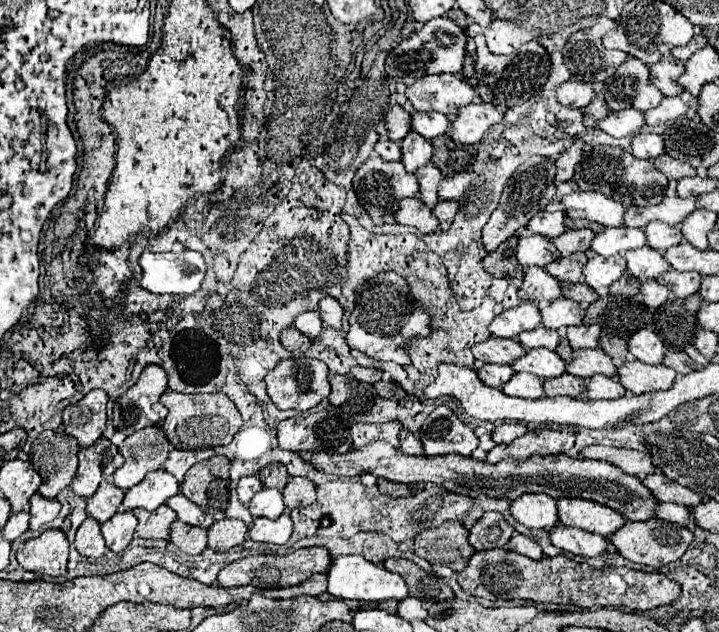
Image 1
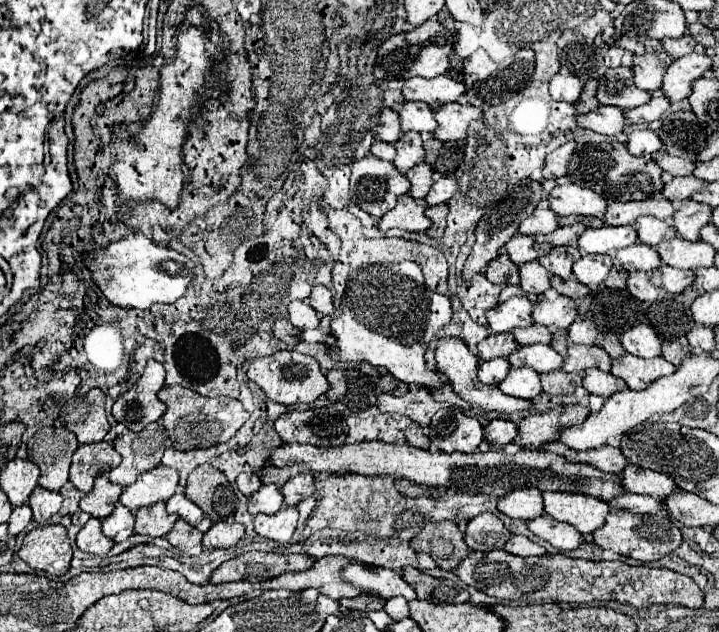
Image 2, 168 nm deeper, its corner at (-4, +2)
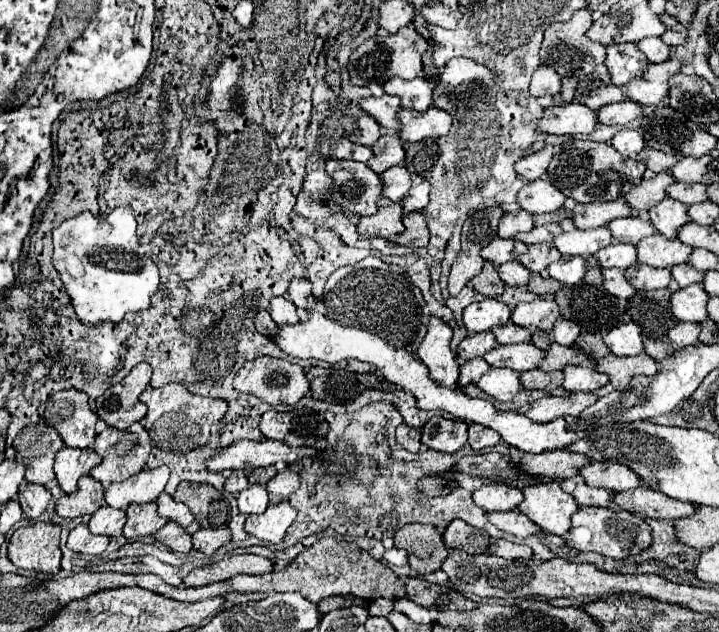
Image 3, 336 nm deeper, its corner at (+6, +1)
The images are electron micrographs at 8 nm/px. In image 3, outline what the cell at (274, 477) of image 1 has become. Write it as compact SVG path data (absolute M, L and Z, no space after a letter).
M266 466L266 468L254 468L250 474L248 474L248 480L250 484L262 484L266 486L268 480L272 480L276 476L276 466Z

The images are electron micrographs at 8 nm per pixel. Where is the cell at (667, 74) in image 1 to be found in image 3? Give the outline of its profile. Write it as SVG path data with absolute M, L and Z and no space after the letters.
M610 44L606 46L606 60L604 60L610 80L616 86L624 86L632 78L644 74L648 60L636 48L636 44Z

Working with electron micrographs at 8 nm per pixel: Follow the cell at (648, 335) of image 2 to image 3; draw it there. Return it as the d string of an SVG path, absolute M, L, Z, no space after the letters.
M634 322L612 328L604 336L604 344L616 356L636 356L636 354L644 352L642 338L640 338L640 328Z

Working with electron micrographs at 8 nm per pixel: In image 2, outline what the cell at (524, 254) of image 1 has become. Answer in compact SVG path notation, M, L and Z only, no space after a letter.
M516 233L516 235L506 243L506 249L508 249L510 259L512 259L516 265L522 265L522 263L528 263L528 261L536 261L536 259L540 257L540 251L538 251L534 245L536 245L534 237Z

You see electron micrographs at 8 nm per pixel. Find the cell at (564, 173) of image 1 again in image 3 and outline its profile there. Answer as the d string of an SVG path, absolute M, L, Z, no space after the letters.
M544 146L542 150L538 150L538 152L522 158L522 160L518 160L518 162L514 164L514 170L516 170L522 178L526 178L528 182L538 180L538 178L546 172L552 156L554 156L554 148L552 148L552 146Z

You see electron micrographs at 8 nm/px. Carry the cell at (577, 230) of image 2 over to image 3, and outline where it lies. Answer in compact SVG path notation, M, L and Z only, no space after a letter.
M534 226L530 232L524 232L524 234L516 234L514 240L520 240L524 244L538 244L538 242L548 242L552 240L554 234L552 234L552 228L550 226Z

